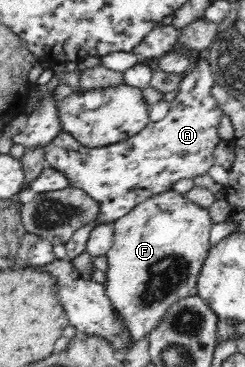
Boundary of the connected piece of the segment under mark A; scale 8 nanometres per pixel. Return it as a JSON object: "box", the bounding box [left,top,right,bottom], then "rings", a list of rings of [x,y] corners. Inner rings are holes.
{"box":[45,56,225,259],"rings":[[[202,56],[193,67],[190,66],[190,72],[181,78],[174,100],[168,103],[165,118],[148,123],[146,128],[135,136],[106,147],[87,148],[62,130],[57,138],[45,147],[45,159],[49,166],[66,173],[70,186],[82,188],[100,203],[98,222],[78,228],[70,240],[64,243],[71,259],[85,249],[89,232],[98,224],[111,225],[136,204],[140,204],[141,200],[172,189],[170,184],[180,178],[206,174],[210,166],[216,164],[214,149],[225,141],[218,135],[223,114],[212,98],[211,88],[214,83],[210,63]]]}

